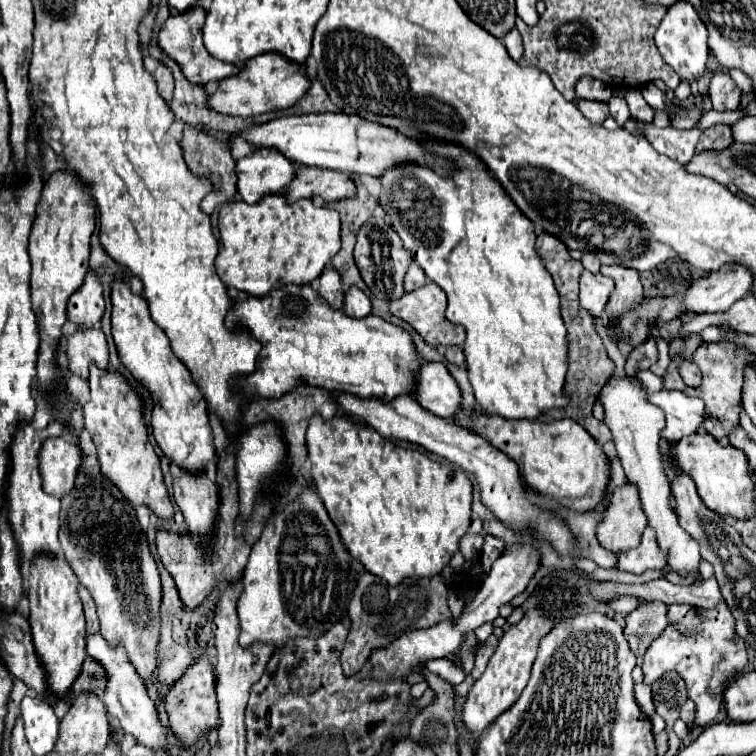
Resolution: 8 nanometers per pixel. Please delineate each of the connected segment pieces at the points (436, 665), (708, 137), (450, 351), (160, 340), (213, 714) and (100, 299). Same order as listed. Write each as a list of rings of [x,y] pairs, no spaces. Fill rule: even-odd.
[[[440,658],[440,660],[430,660],[426,662],[428,664],[428,670],[432,670],[436,676],[440,676],[442,680],[450,680],[450,684],[460,684],[466,674],[464,674],[464,668],[460,664],[456,664],[454,660],[450,658]]]
[[[714,124],[714,126],[710,126],[710,128],[706,128],[702,132],[696,152],[700,152],[700,150],[722,150],[722,148],[726,148],[732,142],[734,142],[732,126],[728,126],[728,124]]]
[[[448,346],[448,348],[446,348],[446,360],[448,360],[448,362],[454,362],[454,364],[458,364],[458,366],[464,366],[464,364],[466,364],[464,352],[462,352],[460,346]]]
[[[126,282],[112,284],[112,336],[124,366],[142,382],[144,390],[152,394],[152,430],[162,452],[172,464],[180,464],[180,468],[188,468],[188,472],[206,470],[210,458],[216,458],[206,400],[192,382],[188,368],[172,354],[166,332],[150,318],[144,296],[132,294]]]
[[[200,658],[192,662],[186,674],[174,684],[174,688],[166,694],[166,710],[170,716],[172,732],[184,742],[184,746],[196,744],[196,740],[212,730],[218,728],[218,702],[216,702],[216,678],[212,674],[212,666],[208,658]]]
[[[88,270],[84,284],[68,300],[68,320],[76,326],[96,326],[104,314],[104,290],[100,276]]]

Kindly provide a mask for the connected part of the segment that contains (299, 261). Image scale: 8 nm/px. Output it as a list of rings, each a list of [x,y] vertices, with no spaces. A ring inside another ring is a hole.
[[[266,194],[256,204],[244,204],[242,200],[224,204],[220,208],[218,228],[222,248],[216,256],[215,269],[226,286],[234,286],[252,296],[264,296],[276,284],[310,284],[320,276],[318,294],[332,308],[342,308],[342,276],[336,268],[326,268],[340,250],[340,216],[336,210],[316,206],[312,200],[290,204],[284,194]]]

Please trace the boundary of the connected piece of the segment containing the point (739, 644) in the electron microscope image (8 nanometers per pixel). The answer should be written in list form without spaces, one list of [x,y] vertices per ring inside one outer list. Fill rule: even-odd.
[[[720,604],[712,610],[704,608],[690,608],[688,614],[678,624],[668,624],[664,634],[654,640],[654,644],[646,650],[642,670],[644,682],[652,684],[664,672],[674,670],[678,672],[688,688],[688,698],[696,704],[696,724],[708,726],[714,722],[720,706],[722,694],[732,678],[736,678],[746,662],[748,652],[744,640],[736,636],[736,620],[726,604]]]

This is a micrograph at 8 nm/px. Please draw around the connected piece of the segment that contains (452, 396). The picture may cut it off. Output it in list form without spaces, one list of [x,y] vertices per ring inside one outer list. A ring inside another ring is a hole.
[[[426,362],[414,392],[416,400],[436,416],[454,418],[462,410],[462,392],[442,362]]]

